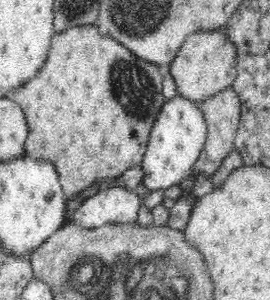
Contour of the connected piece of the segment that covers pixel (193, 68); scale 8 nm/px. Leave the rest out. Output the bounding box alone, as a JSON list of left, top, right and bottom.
[168,25,238,102]

